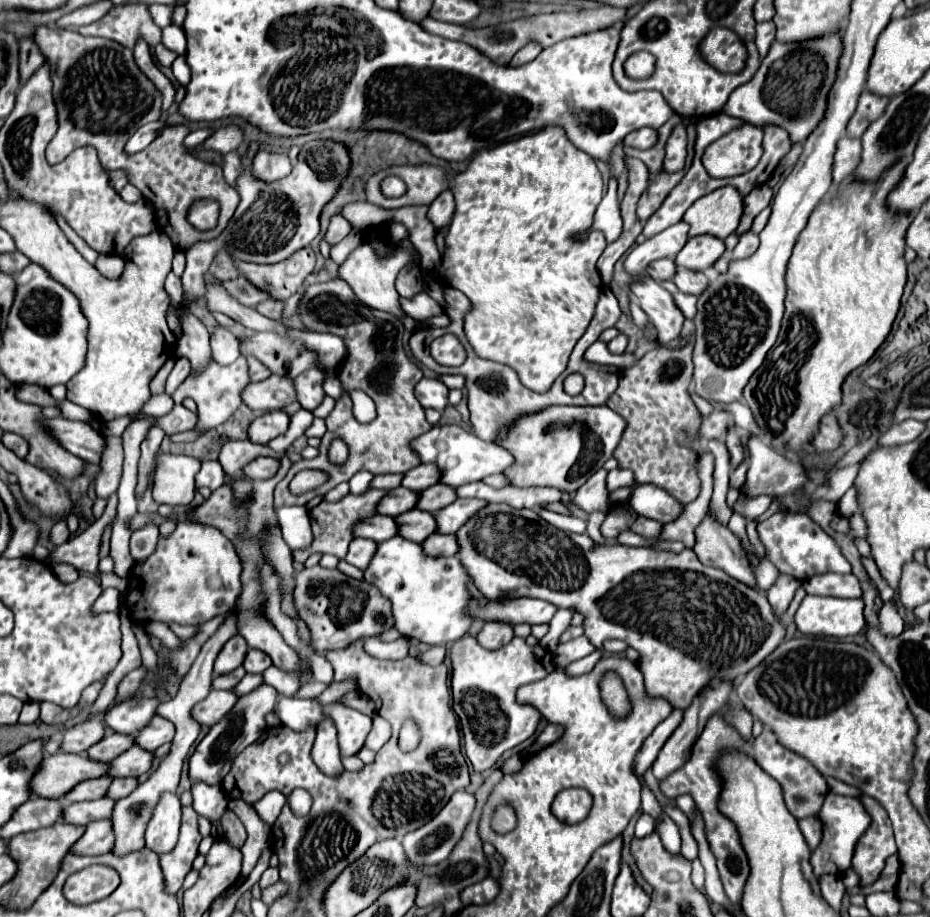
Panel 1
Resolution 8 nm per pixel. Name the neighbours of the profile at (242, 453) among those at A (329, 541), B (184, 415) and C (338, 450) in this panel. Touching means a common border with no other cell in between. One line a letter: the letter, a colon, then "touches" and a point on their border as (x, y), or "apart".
A: apart
B: apart
C: apart

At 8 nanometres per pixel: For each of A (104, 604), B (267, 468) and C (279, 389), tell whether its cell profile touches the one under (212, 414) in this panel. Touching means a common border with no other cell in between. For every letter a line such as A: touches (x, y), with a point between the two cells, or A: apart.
A: apart
B: apart
C: touches (241, 392)

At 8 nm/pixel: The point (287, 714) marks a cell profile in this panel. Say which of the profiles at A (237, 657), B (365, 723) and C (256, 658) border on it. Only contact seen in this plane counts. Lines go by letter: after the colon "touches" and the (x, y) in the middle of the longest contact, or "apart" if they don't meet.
A: apart
B: touches (321, 713)
C: apart

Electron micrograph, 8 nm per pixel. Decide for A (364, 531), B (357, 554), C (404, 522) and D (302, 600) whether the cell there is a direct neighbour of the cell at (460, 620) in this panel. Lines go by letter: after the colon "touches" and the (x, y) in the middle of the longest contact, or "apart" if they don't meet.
A: touches (386, 539)
B: touches (370, 557)
C: touches (408, 539)
D: touches (385, 597)

